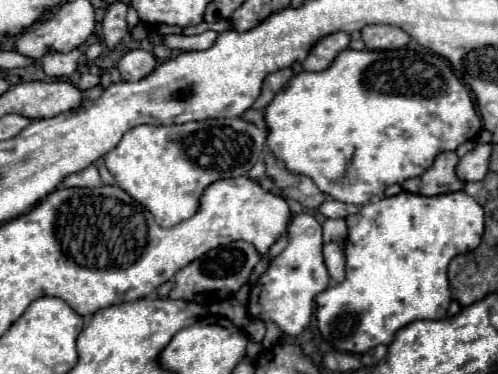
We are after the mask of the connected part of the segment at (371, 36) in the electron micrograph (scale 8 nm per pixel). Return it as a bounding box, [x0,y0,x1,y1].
[362,25,410,51]

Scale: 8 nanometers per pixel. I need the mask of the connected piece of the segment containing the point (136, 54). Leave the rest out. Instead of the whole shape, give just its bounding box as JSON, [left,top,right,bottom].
[118,49,156,81]

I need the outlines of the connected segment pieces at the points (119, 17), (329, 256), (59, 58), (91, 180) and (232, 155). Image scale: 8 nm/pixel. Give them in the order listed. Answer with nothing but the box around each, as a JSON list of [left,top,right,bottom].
[[102,1,128,49],[324,243,346,281],[42,49,80,77],[64,165,102,187],[104,117,266,227]]

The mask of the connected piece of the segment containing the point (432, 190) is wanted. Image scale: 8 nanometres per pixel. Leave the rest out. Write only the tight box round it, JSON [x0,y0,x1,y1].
[402,151,464,195]

